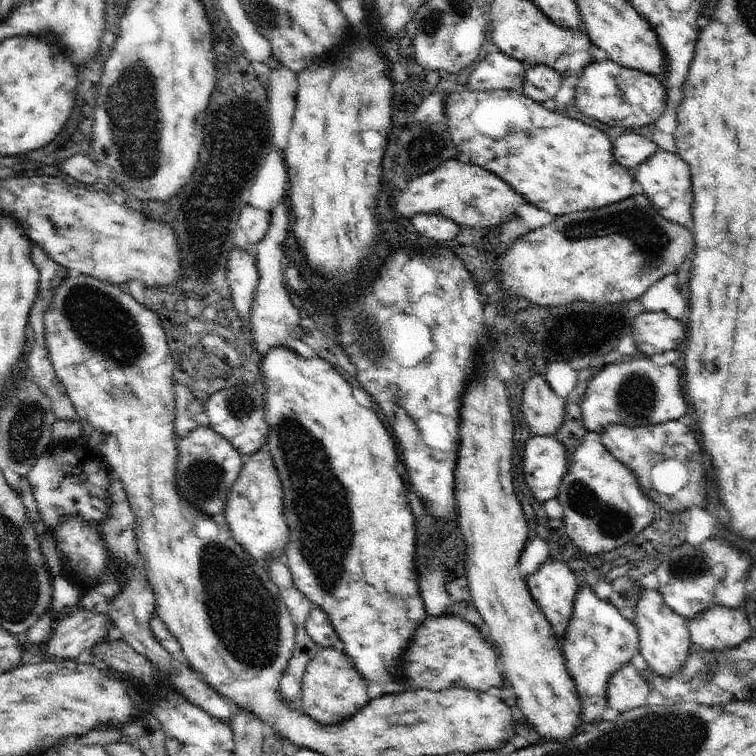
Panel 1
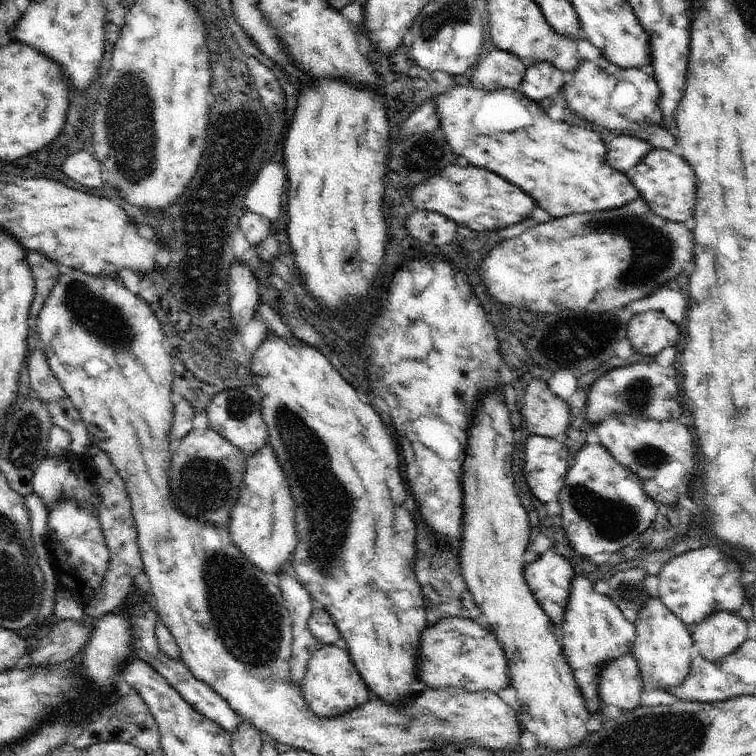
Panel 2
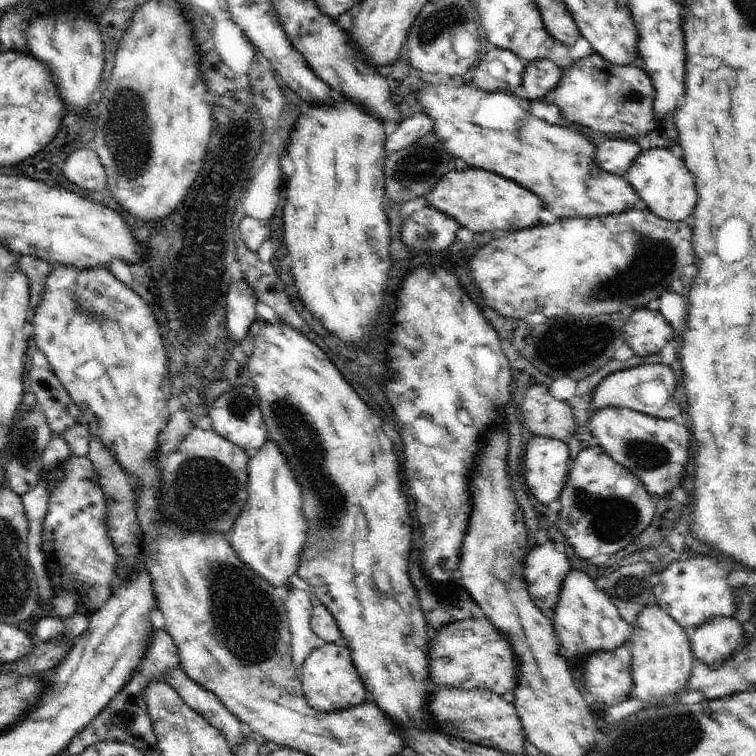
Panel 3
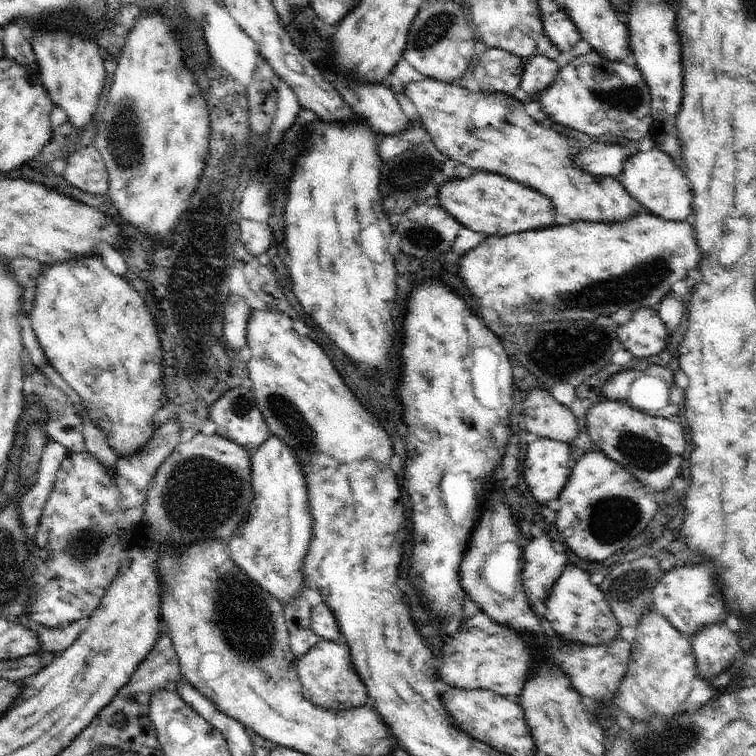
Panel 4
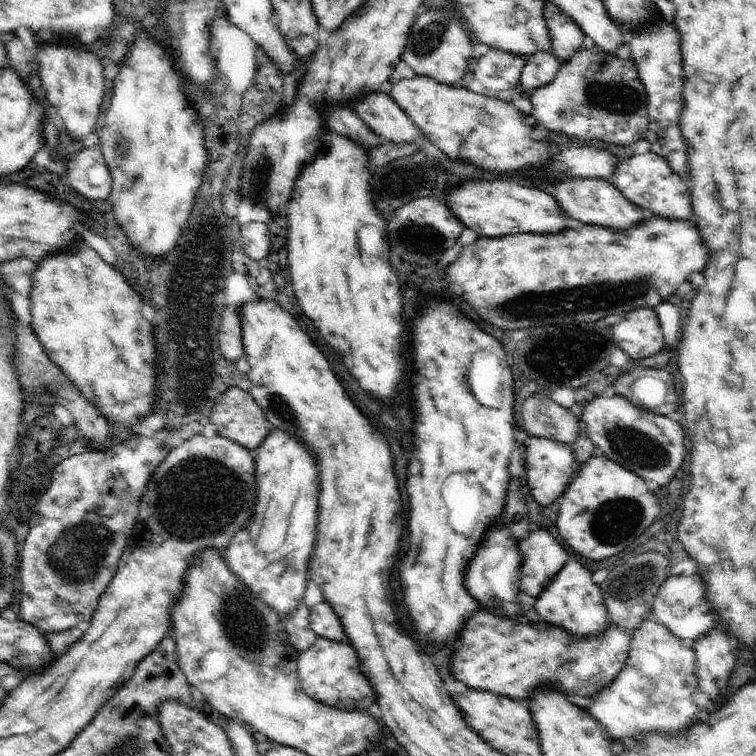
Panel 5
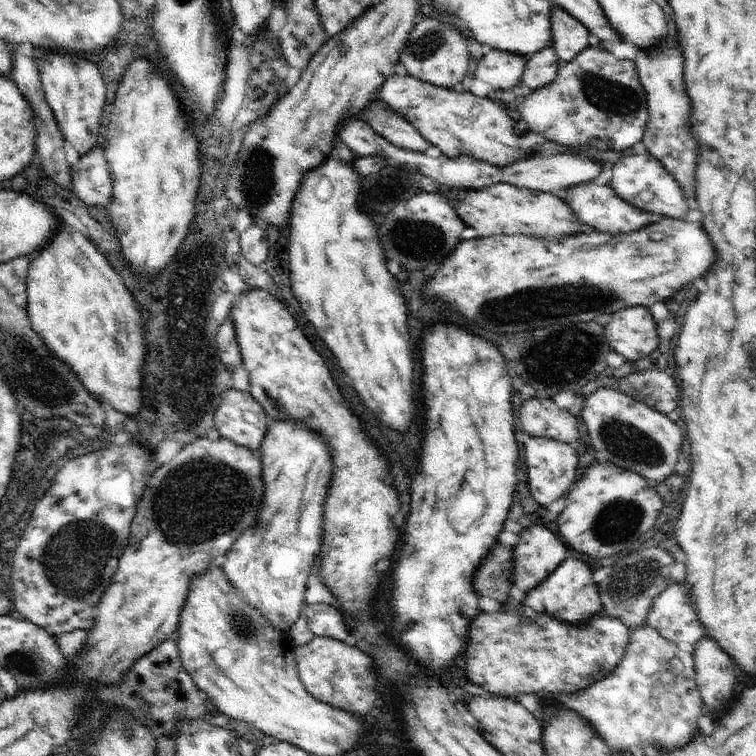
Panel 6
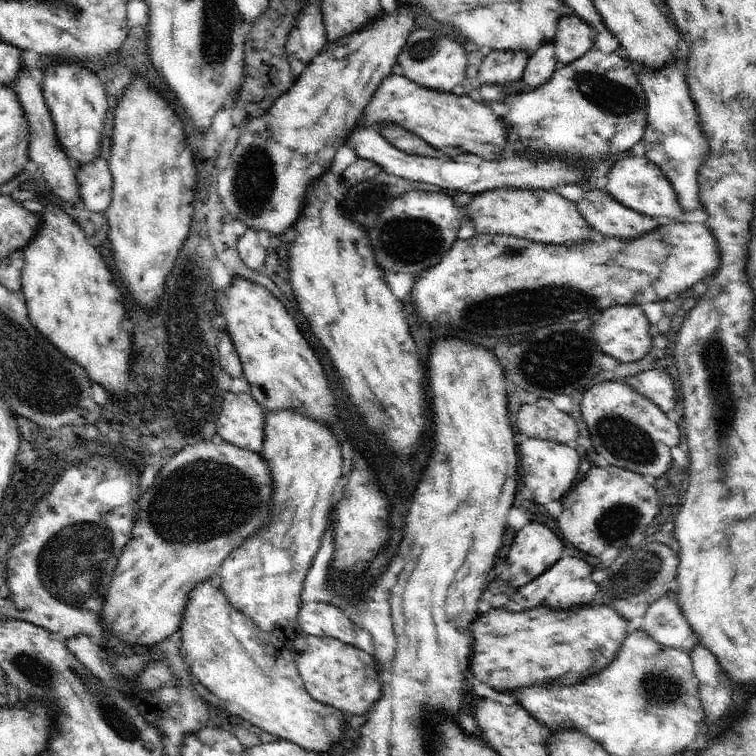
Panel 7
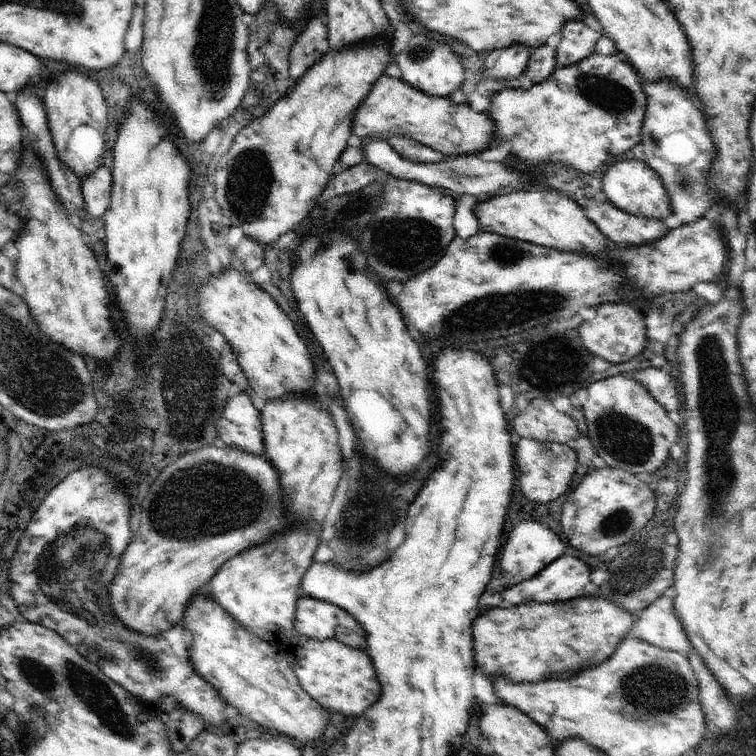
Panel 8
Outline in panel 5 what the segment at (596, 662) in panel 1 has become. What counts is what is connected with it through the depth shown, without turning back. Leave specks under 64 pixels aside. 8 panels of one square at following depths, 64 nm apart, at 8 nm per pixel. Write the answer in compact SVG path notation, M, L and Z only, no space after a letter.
M572 558L566 561L562 570L546 586L546 590L536 598L534 606L537 615L550 625L558 626L578 638L596 638L602 632L606 632L612 624L600 585L592 581L592 574L588 568L584 568L580 562L574 562Z

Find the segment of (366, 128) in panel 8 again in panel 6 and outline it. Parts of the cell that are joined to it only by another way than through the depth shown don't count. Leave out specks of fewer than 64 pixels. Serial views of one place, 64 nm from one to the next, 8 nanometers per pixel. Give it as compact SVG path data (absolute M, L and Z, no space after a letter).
M392 76L388 78L378 98L394 112L406 118L418 132L431 144L438 146L448 158L462 155L471 156L494 166L510 166L516 160L522 160L526 153L519 147L524 134L523 128L516 134L514 126L517 120L506 104L490 97L478 97L467 89L457 92L450 88L438 87L430 82L411 76Z

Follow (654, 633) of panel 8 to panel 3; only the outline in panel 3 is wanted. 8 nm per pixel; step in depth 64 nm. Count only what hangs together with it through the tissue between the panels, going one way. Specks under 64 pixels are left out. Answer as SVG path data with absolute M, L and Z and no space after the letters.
M694 556L685 561L668 565L660 576L660 582L653 588L656 603L666 610L682 628L689 632L716 617L732 616L736 612L734 590L726 584L728 570L718 568L718 560L710 556Z

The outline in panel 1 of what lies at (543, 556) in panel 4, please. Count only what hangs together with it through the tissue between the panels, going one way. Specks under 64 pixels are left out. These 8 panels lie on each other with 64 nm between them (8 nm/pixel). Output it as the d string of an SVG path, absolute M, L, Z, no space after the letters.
M548 558L536 574L528 576L528 590L550 620L558 640L566 633L578 588L574 572L564 562L552 558Z

